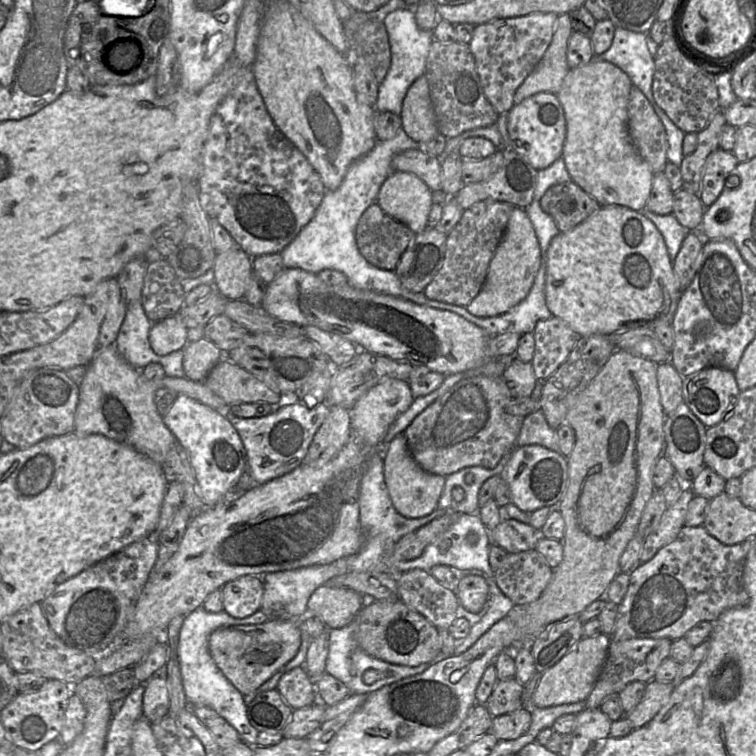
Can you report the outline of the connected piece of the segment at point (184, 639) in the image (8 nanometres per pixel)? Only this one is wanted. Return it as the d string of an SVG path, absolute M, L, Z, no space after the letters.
M201 606L185 617L179 634L178 660L187 707L204 706L213 709L237 731L243 742L252 747L258 746L257 738L260 732L249 722L243 695L225 677L212 659L209 652L209 637L213 631L223 626L257 625L268 619L269 617L260 610L249 617L240 619L230 616L224 610L211 613Z

